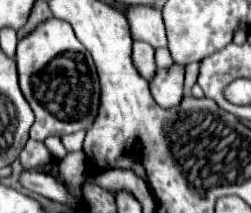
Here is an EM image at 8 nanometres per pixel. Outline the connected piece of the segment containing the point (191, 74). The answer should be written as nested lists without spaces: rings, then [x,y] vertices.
[[[189,63],[185,67],[185,93],[183,95],[191,95],[191,87],[197,81],[197,73],[199,73],[199,63]]]

